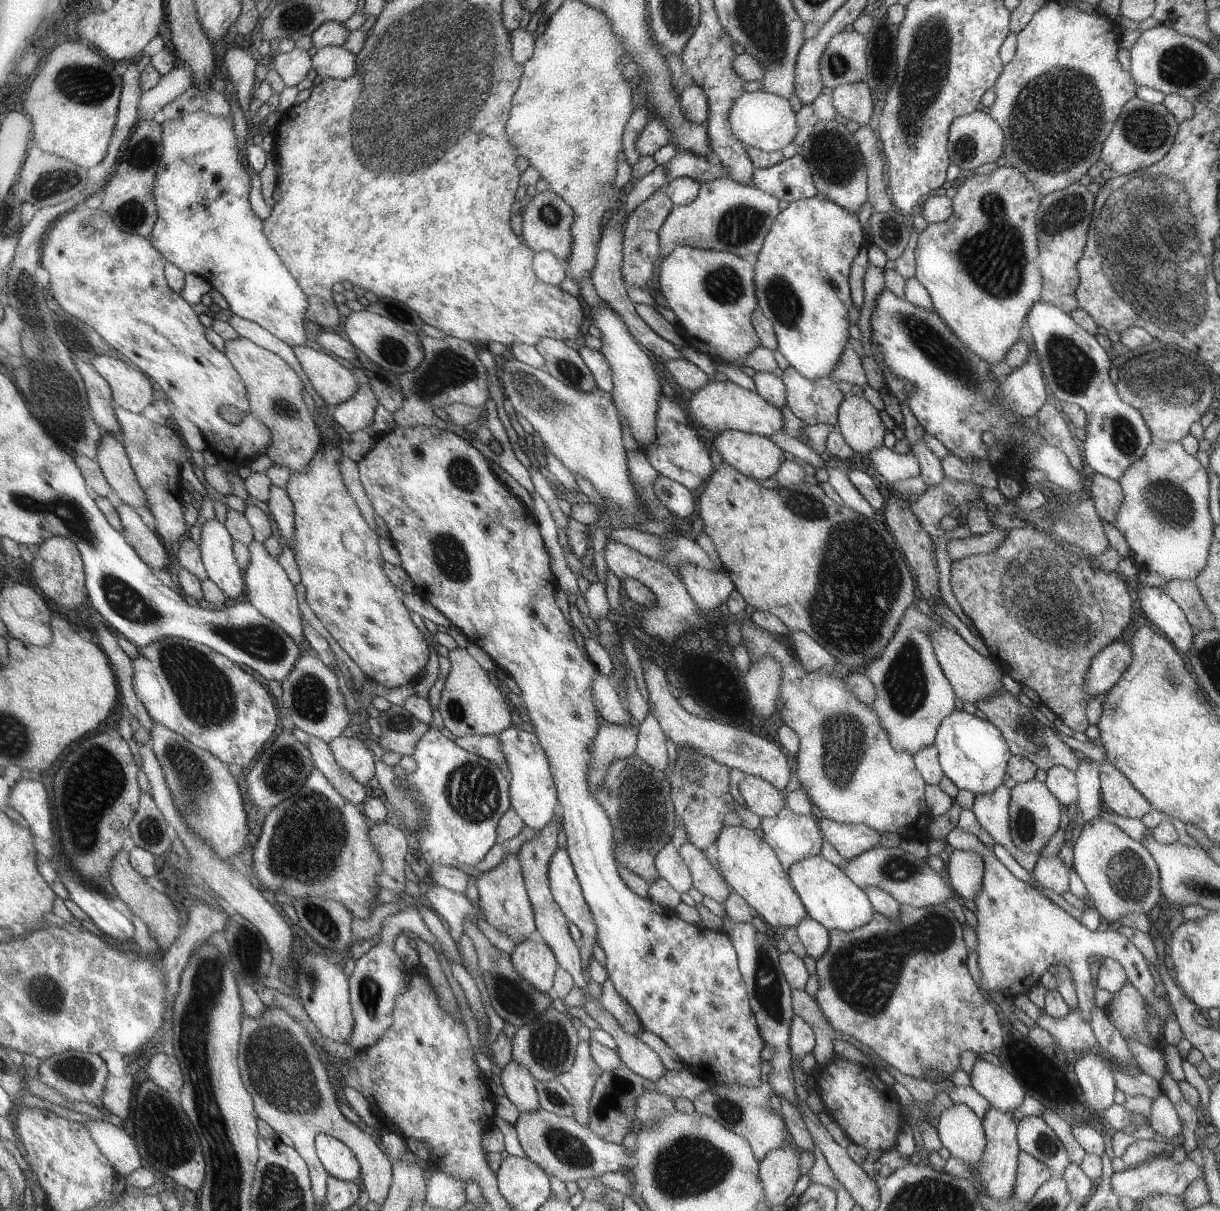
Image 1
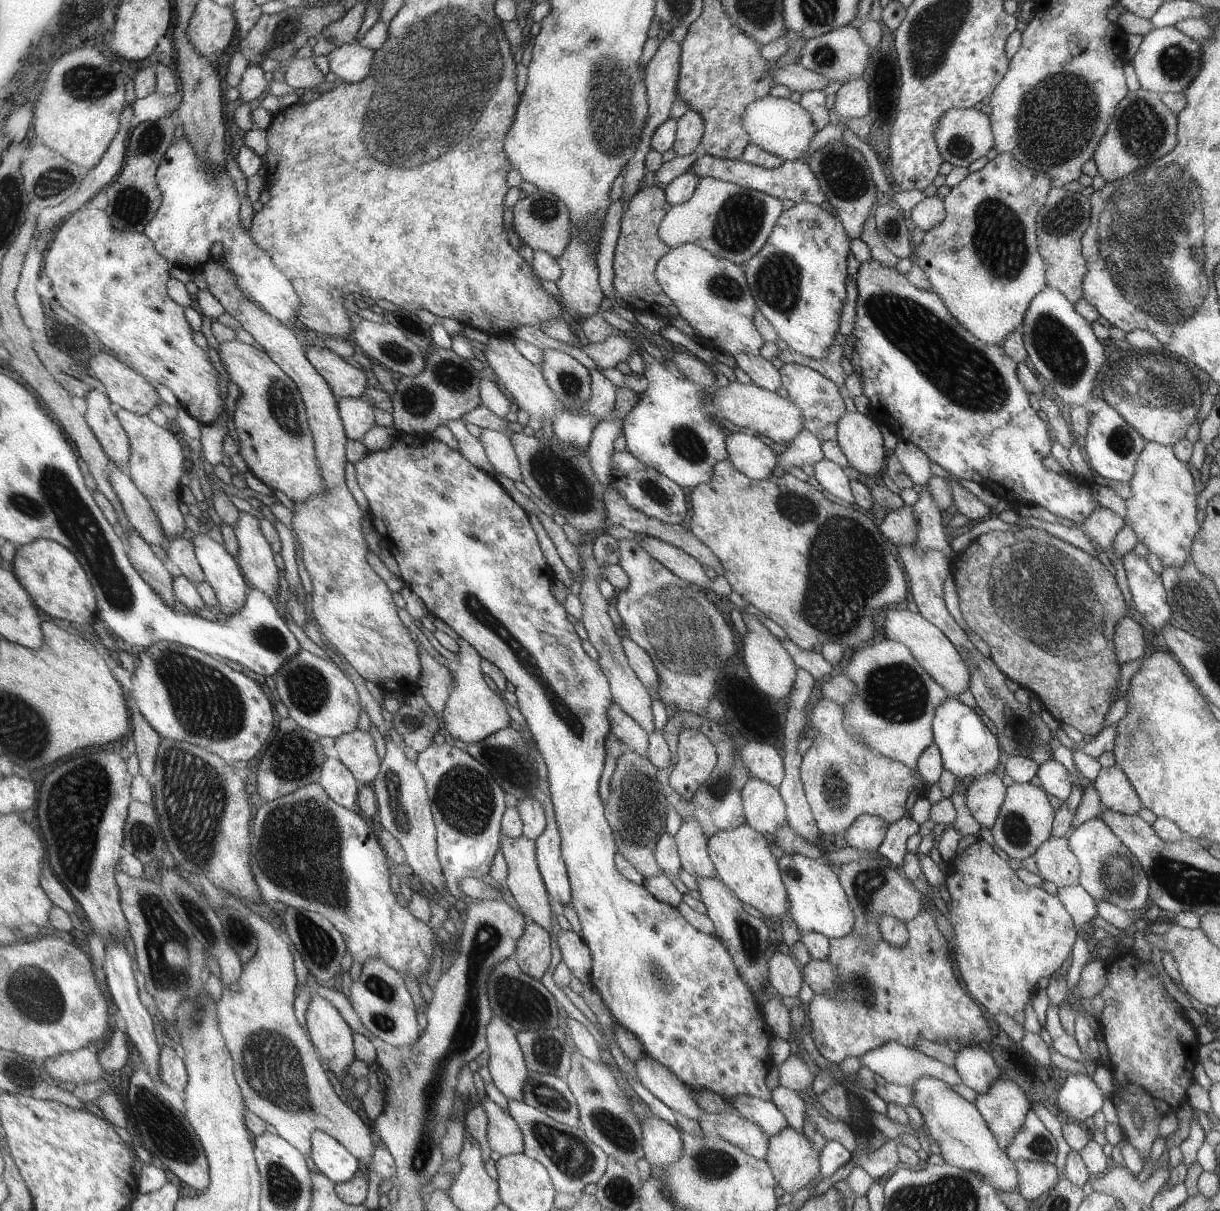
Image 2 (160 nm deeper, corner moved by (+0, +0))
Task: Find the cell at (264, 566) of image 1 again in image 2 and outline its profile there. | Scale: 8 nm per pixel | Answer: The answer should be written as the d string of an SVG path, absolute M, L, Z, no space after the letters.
M241 511L235 530L240 548L238 562L251 587L257 587L275 599L274 594L279 588L279 566L261 521L249 512Z

